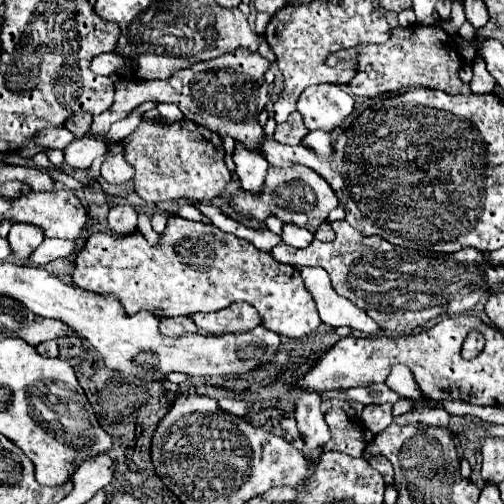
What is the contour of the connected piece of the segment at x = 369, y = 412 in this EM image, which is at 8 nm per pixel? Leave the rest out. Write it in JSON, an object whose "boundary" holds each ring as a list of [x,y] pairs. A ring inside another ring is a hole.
{"boundary":[[[371,405],[371,407],[365,407],[363,423],[365,423],[365,427],[369,427],[373,433],[383,431],[391,421],[393,421],[391,405],[379,405],[379,407]]]}

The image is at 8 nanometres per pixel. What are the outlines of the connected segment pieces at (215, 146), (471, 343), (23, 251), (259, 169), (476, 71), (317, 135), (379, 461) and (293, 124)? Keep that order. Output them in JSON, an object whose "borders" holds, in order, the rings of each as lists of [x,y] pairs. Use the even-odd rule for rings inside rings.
{"borders":[[[[165,117],[141,121],[141,125],[121,139],[123,157],[135,169],[133,187],[147,203],[169,199],[213,199],[225,191],[231,173],[225,165],[225,151],[219,135],[187,119],[171,121]]],[[[465,339],[465,345],[463,345],[463,349],[461,349],[461,355],[463,355],[463,359],[473,359],[473,357],[477,357],[481,353],[481,339]]],[[[13,225],[7,237],[15,259],[27,259],[43,239],[43,231],[35,225]]],[[[235,145],[233,161],[237,163],[235,173],[241,181],[241,187],[251,195],[261,193],[267,175],[267,159],[261,153],[247,153],[243,145]]],[[[475,57],[473,63],[473,79],[471,79],[471,91],[473,93],[493,93],[497,87],[497,81],[491,77],[491,73],[487,71],[487,67],[483,65],[483,61],[479,61],[479,57]]],[[[311,131],[303,145],[311,147],[319,157],[331,157],[331,135],[327,131]]],[[[369,457],[367,461],[373,465],[373,469],[377,469],[381,473],[385,485],[393,483],[393,465],[385,457]]],[[[293,111],[291,117],[289,117],[285,123],[279,123],[279,125],[275,127],[273,139],[275,139],[275,141],[281,141],[281,143],[287,143],[287,145],[299,145],[307,133],[309,133],[309,131],[307,131],[307,127],[303,125],[303,119],[299,117],[297,111]]]]}

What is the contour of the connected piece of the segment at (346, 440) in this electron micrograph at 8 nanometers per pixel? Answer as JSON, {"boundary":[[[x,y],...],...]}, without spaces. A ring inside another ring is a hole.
{"boundary":[[[333,407],[327,413],[327,425],[331,431],[331,441],[325,445],[325,451],[343,451],[351,457],[361,457],[367,443],[359,423],[351,421],[343,409]]]}

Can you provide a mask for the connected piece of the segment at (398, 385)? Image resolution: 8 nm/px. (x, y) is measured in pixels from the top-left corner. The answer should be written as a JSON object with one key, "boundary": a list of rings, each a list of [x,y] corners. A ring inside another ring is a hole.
{"boundary":[[[396,364],[392,367],[387,385],[403,397],[419,397],[419,389],[415,389],[415,381],[411,377],[411,371],[407,371],[407,366],[403,364]]]}

